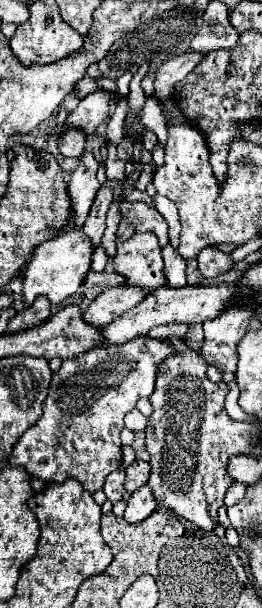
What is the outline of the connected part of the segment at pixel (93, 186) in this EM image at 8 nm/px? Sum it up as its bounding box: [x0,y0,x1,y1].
[67,152,99,230]

